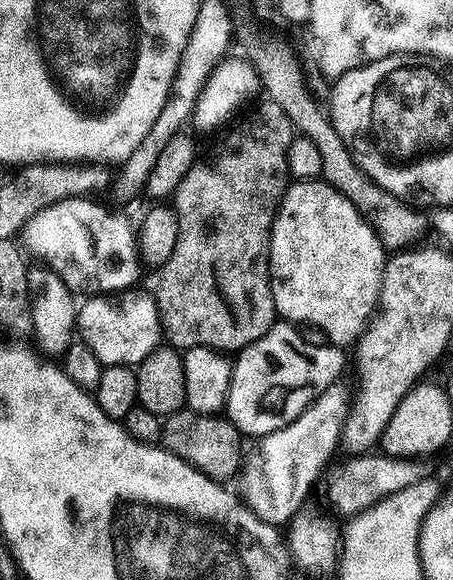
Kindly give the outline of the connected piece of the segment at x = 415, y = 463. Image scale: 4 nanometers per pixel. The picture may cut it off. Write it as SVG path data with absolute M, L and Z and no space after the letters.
M375 455L348 456L346 458L348 461L341 462L335 470L332 468L326 474L327 501L343 516L343 519L355 517L361 511L373 507L381 499L401 491L401 487L409 487L412 483L417 483L429 476L429 469L423 466L422 460L398 459L386 455L371 456Z

